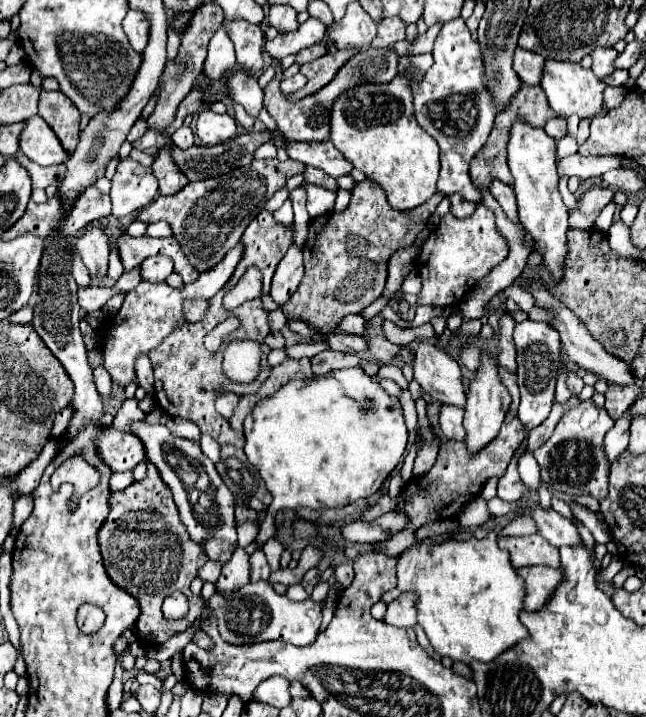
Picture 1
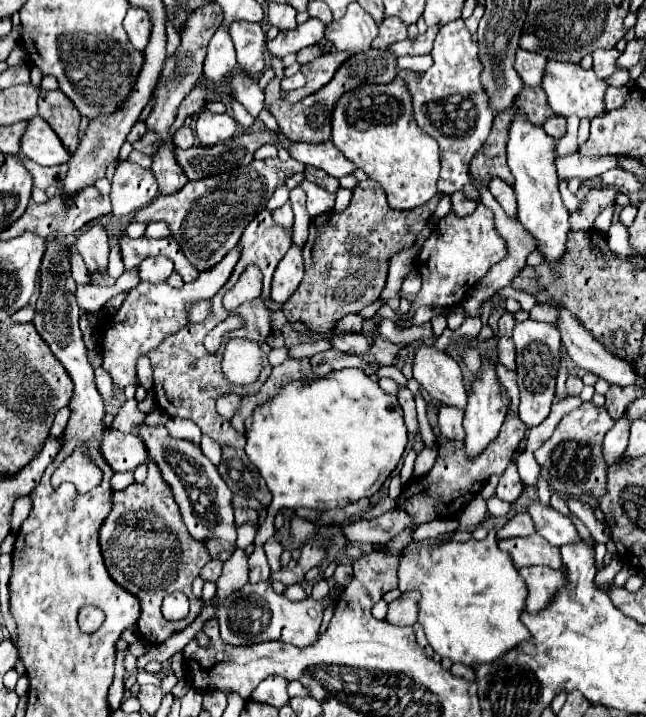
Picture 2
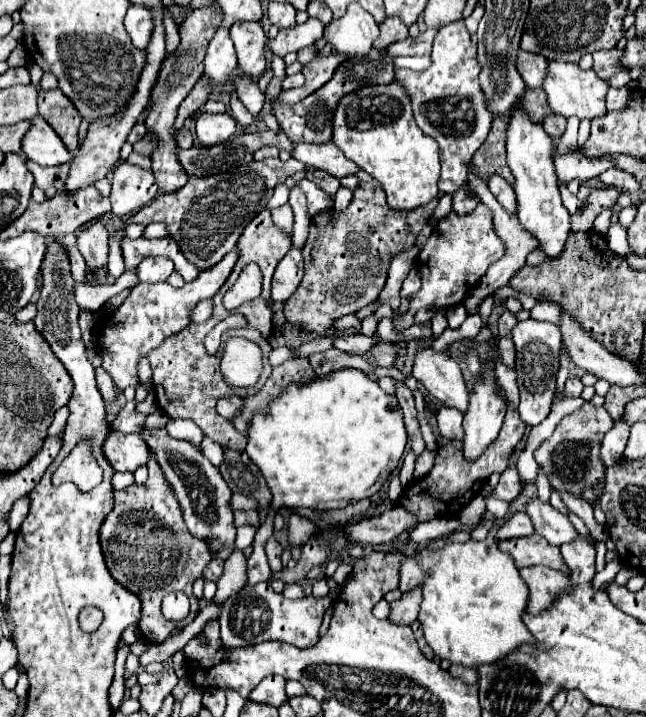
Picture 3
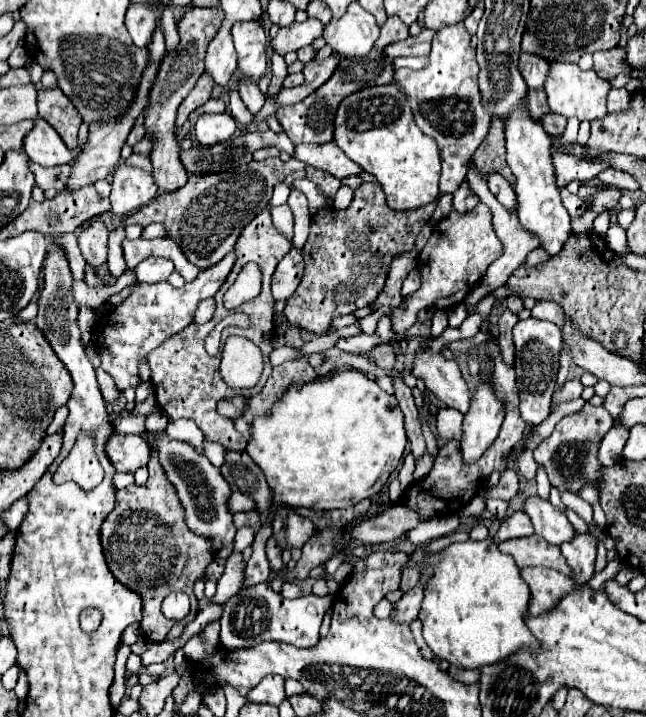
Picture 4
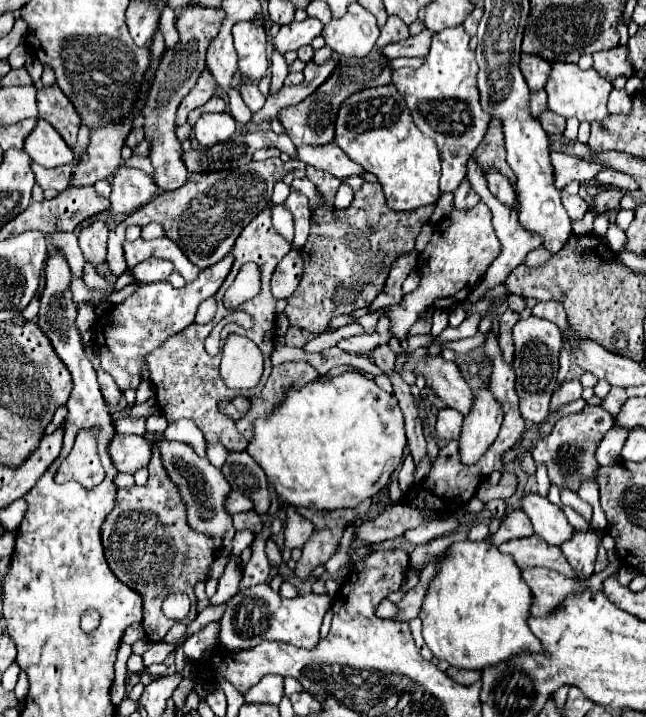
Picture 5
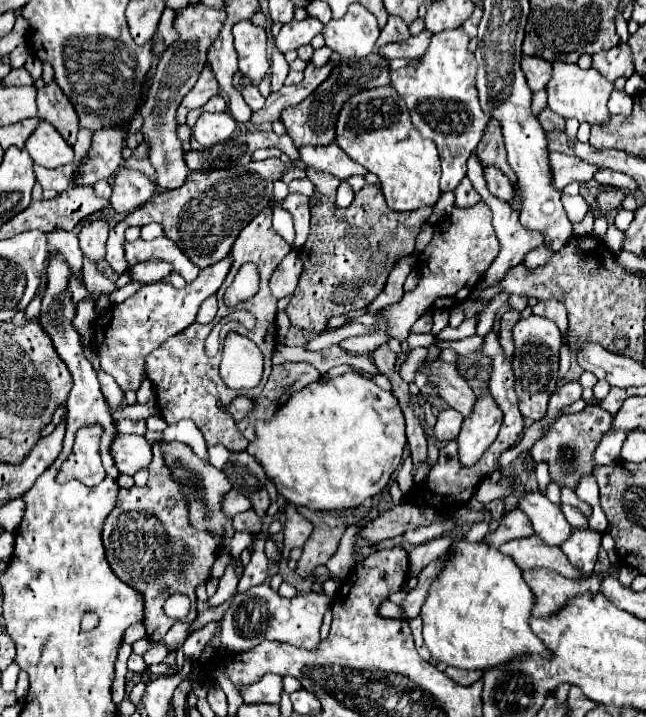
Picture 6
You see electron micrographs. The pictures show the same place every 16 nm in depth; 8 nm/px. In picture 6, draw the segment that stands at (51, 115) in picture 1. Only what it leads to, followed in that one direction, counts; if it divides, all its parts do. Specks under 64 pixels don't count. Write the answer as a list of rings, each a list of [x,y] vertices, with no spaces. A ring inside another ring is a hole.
[[[50,82],[38,90],[38,116],[50,122],[68,140],[68,144],[76,142],[78,116],[56,82]]]

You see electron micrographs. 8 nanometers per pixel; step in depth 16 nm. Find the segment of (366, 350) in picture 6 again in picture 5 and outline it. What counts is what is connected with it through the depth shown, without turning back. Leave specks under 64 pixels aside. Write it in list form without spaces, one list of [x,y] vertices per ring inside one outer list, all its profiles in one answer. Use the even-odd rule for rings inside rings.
[[[384,318],[382,322],[378,324],[378,330],[374,334],[364,334],[364,336],[354,336],[354,338],[346,338],[346,340],[340,340],[338,346],[350,354],[370,354],[374,348],[386,344],[390,340],[388,336],[388,324],[384,324]]]

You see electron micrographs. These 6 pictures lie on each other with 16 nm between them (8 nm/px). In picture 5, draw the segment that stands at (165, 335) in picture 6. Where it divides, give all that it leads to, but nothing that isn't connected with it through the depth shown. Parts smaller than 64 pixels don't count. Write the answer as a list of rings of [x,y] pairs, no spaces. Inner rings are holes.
[[[228,254],[224,260],[200,270],[198,278],[180,290],[176,290],[170,282],[140,284],[140,288],[130,298],[126,298],[118,306],[112,306],[98,320],[96,342],[98,342],[98,356],[102,362],[100,364],[102,370],[108,372],[122,390],[128,390],[128,388],[136,390],[142,382],[144,356],[148,356],[154,348],[158,348],[172,334],[182,332],[186,326],[190,326],[194,322],[196,308],[208,296],[214,296],[218,292],[218,288],[222,286],[224,278],[230,272],[230,268],[232,268],[232,254]]]

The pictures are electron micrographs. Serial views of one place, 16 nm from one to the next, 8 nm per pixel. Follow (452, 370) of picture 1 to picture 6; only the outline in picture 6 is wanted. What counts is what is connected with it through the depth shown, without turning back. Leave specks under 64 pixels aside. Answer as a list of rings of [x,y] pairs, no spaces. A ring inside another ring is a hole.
[[[442,360],[422,362],[418,370],[428,372],[428,382],[434,382],[438,386],[440,398],[454,410],[458,410],[462,416],[472,414],[472,406],[476,404],[476,394],[468,386],[468,382],[456,372],[454,364],[446,364]]]

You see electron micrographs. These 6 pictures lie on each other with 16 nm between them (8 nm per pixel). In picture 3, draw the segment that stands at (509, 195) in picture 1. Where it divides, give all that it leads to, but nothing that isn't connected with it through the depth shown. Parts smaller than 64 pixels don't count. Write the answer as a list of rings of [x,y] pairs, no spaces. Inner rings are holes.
[[[490,176],[488,178],[488,188],[490,192],[496,196],[496,200],[508,210],[508,212],[516,212],[516,194],[512,192],[512,186],[502,178],[502,176]]]

